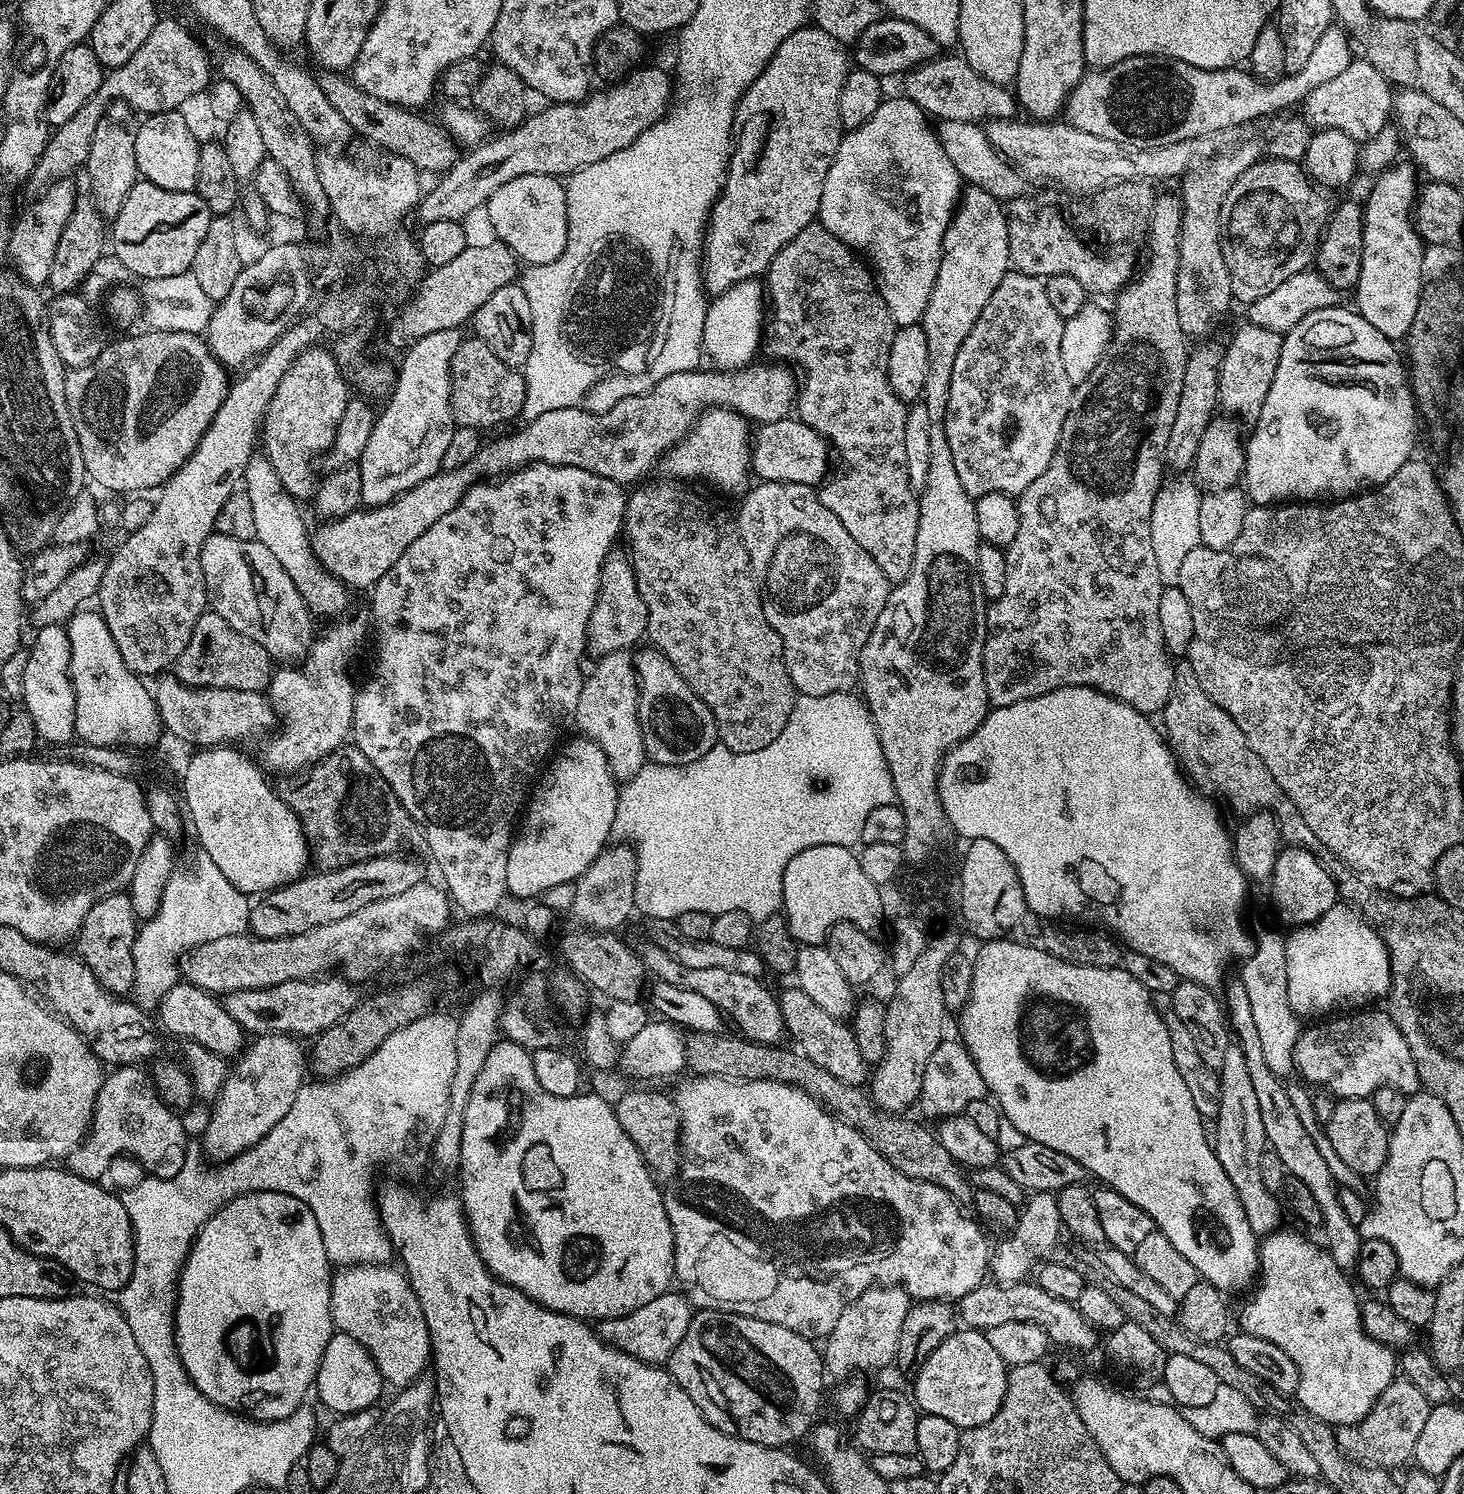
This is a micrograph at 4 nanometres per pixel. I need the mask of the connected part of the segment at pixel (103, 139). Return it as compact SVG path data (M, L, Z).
M120 100L109 104L107 110L98 118L98 126L94 126L94 138L90 142L90 154L86 165L88 172L88 188L90 199L101 216L111 218L122 210L122 202L126 202L126 194L135 186L140 171L134 154L134 142L140 129L137 112Z

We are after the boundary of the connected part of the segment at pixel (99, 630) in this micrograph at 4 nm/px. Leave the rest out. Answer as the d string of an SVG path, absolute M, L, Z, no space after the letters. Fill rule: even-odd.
M81 610L67 621L68 641L70 642L70 666L68 676L72 679L74 690L74 714L76 715L76 736L81 741L94 746L114 748L127 746L132 750L143 750L162 736L160 711L156 709L155 699L136 700L136 692L132 688L120 688L120 672L122 665L118 646L114 646L114 634L106 626L104 617L99 611Z

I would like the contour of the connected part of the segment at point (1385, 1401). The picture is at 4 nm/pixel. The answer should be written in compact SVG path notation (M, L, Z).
M1405 1378L1394 1379L1386 1390L1382 1390L1378 1402L1374 1402L1372 1412L1366 1414L1366 1418L1335 1429L1337 1446L1349 1459L1363 1465L1396 1470L1399 1464L1412 1460L1414 1446L1422 1435L1422 1425L1431 1409L1432 1405L1413 1382Z

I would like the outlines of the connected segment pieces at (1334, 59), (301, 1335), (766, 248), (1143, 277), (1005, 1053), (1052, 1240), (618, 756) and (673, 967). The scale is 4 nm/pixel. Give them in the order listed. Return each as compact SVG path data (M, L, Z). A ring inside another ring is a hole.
M1333 26L1318 38L1310 58L1297 72L1285 72L1277 80L1257 80L1251 71L1240 66L1231 68L1199 68L1190 66L1190 62L1169 60L1166 56L1131 56L1114 62L1114 66L1103 70L1085 71L1068 96L1062 113L1063 119L1086 134L1098 134L1098 138L1110 138L1110 142L1122 142L1129 148L1157 148L1174 142L1182 142L1199 136L1215 137L1216 132L1227 128L1236 128L1247 120L1258 116L1268 116L1271 112L1280 112L1283 108L1303 105L1306 97L1314 94L1318 86L1330 82L1337 74L1342 74L1346 66L1354 59L1354 48L1350 37L1343 27Z
M251 1192L245 1196L236 1196L226 1206L222 1206L215 1214L213 1214L206 1223L200 1227L200 1231L196 1233L196 1241L192 1243L192 1248L188 1251L188 1256L184 1260L184 1268L180 1272L180 1282L176 1286L176 1306L174 1309L174 1331L176 1334L176 1349L180 1355L180 1365L186 1370L186 1374L194 1382L194 1386L206 1398L210 1398L214 1403L220 1405L221 1408L229 1409L237 1414L243 1414L257 1421L271 1421L284 1419L294 1412L295 1408L305 1403L304 1396L315 1385L316 1371L322 1362L322 1354L326 1350L326 1342L330 1342L330 1338L334 1335L334 1325L332 1322L332 1311L330 1310L330 1290L332 1289L332 1277L334 1275L333 1265L330 1263L326 1254L326 1246L322 1246L322 1230L318 1230L318 1221L314 1219L314 1214L310 1210L310 1206L306 1206L306 1202L302 1202L298 1198L294 1198L290 1194L282 1194L281 1192Z
M806 24L783 39L782 45L778 46L778 50L772 55L762 74L741 96L740 103L736 105L736 116L732 119L734 139L728 162L728 171L724 178L722 191L716 197L716 202L712 205L712 212L708 215L708 226L704 233L702 287L705 293L719 294L743 280L763 277L767 273L770 262L778 254L778 250L782 250L782 246L786 246L786 242L790 242L807 224L813 223L817 219L820 203L822 202L822 182L826 182L826 170L830 170L830 162L840 145L842 129L840 115L838 114L838 94L841 93L842 82L845 80L849 68L850 62L845 45L821 28L817 28L813 24Z
M1157 195L1146 233L1148 261L1145 264L1143 261L1142 267L1128 281L1128 285L1114 296L1116 312L1114 311L1112 340L1106 346L1102 358L1094 366L1090 378L1086 378L1082 383L1073 387L1070 410L1066 414L1066 422L1062 422L1062 434L1050 458L1050 466L1046 466L1046 470L1042 470L1042 474L1034 478L1034 482L1030 482L1030 486L1026 486L1024 492L1019 493L1018 535L1014 537L1012 545L1006 549L1008 562L1006 590L1002 590L999 598L991 601L986 608L984 685L989 705L992 708L1014 706L1014 702L1026 702L1026 698L1048 698L1054 690L1066 686L1097 688L1099 692L1105 692L1107 696L1118 698L1134 706L1134 710L1145 714L1163 713L1166 702L1170 698L1176 670L1173 657L1162 638L1160 596L1165 590L1165 585L1160 583L1158 561L1154 558L1154 546L1150 542L1148 523L1154 506L1154 498L1162 487L1160 475L1166 472L1164 451L1166 442L1170 438L1170 426L1174 426L1174 418L1178 415L1178 398L1182 395L1182 377L1186 374L1186 362L1190 351L1189 341L1178 322L1178 306L1176 305L1176 267L1178 266L1178 238L1181 222L1182 210L1179 195Z
M1012 939L989 940L979 945L980 953L975 953L972 965L970 998L958 1013L959 1039L964 1049L974 1058L978 1074L982 1074L984 1087L990 1093L991 1099L998 1105L1003 1116L1029 1141L1050 1146L1054 1150L1062 1150L1062 1154L1070 1154L1074 1162L1082 1162L1087 1172L1093 1177L1097 1176L1101 1185L1113 1188L1118 1194L1122 1194L1122 1198L1146 1210L1153 1225L1159 1232L1166 1234L1171 1244L1190 1261L1190 1266L1194 1266L1197 1277L1212 1283L1224 1294L1240 1292L1244 1287L1247 1289L1257 1279L1260 1270L1258 1235L1251 1229L1242 1203L1238 1200L1238 1193L1216 1157L1210 1143L1209 1129L1204 1129L1205 1117L1200 1116L1198 1110L1194 1110L1190 1090L1186 1090L1186 1082L1182 1082L1182 1074L1178 1074L1178 1066L1174 1066L1174 1054L1170 1054L1170 1034L1164 1025L1162 1012L1152 1005L1153 993L1144 989L1142 982L1130 978L1130 974L1126 974L1122 966L1078 966L1062 958L1054 958L1045 952L1043 947L1027 948L1026 945Z
M1034 1192L1027 1197L1019 1213L1015 1228L1003 1237L1000 1245L990 1252L990 1276L1001 1284L1018 1284L1027 1281L1034 1269L1057 1247L1062 1225L1058 1214L1055 1192ZM1025 1207L1025 1208L1024 1208ZM1044 1256L1044 1257L1043 1257Z
M631 651L611 652L595 661L596 669L584 677L582 694L578 698L578 710L574 717L575 727L580 727L579 735L592 740L606 754L612 776L617 782L634 778L646 763L644 739L638 722L638 698L640 685L636 682L636 665Z
M649 947L648 953L643 953L645 969L649 973L653 972L656 980L665 980L674 986L682 986L686 990L694 990L694 994L702 994L702 998L712 1002L716 1009L720 1012L721 1017L730 1019L736 1023L735 1031L743 1036L745 1040L752 1040L755 1044L772 1044L779 1045L780 1039L785 1039L784 1023L782 1022L782 1014L780 1013L780 1002L775 995L768 993L768 988L757 977L747 976L746 974L734 974L734 970L690 970L686 966L682 966L678 961L670 958L670 954L666 954L658 947Z

